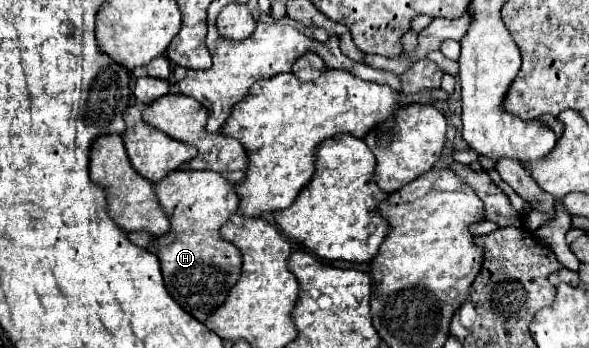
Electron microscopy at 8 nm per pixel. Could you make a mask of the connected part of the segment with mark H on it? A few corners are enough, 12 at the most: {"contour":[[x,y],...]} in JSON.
{"contour":[[215,171],[155,185],[171,223],[147,249],[169,295],[197,321],[241,275],[219,235],[237,211]]}

